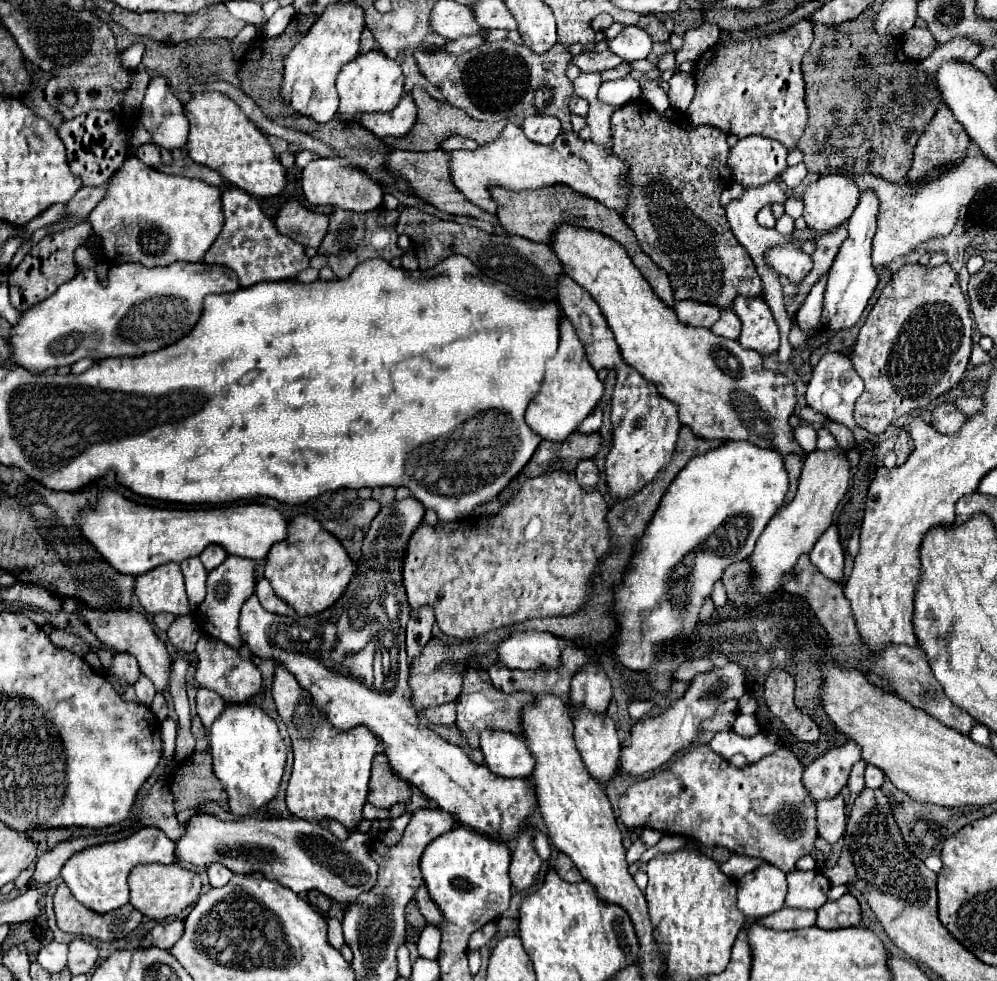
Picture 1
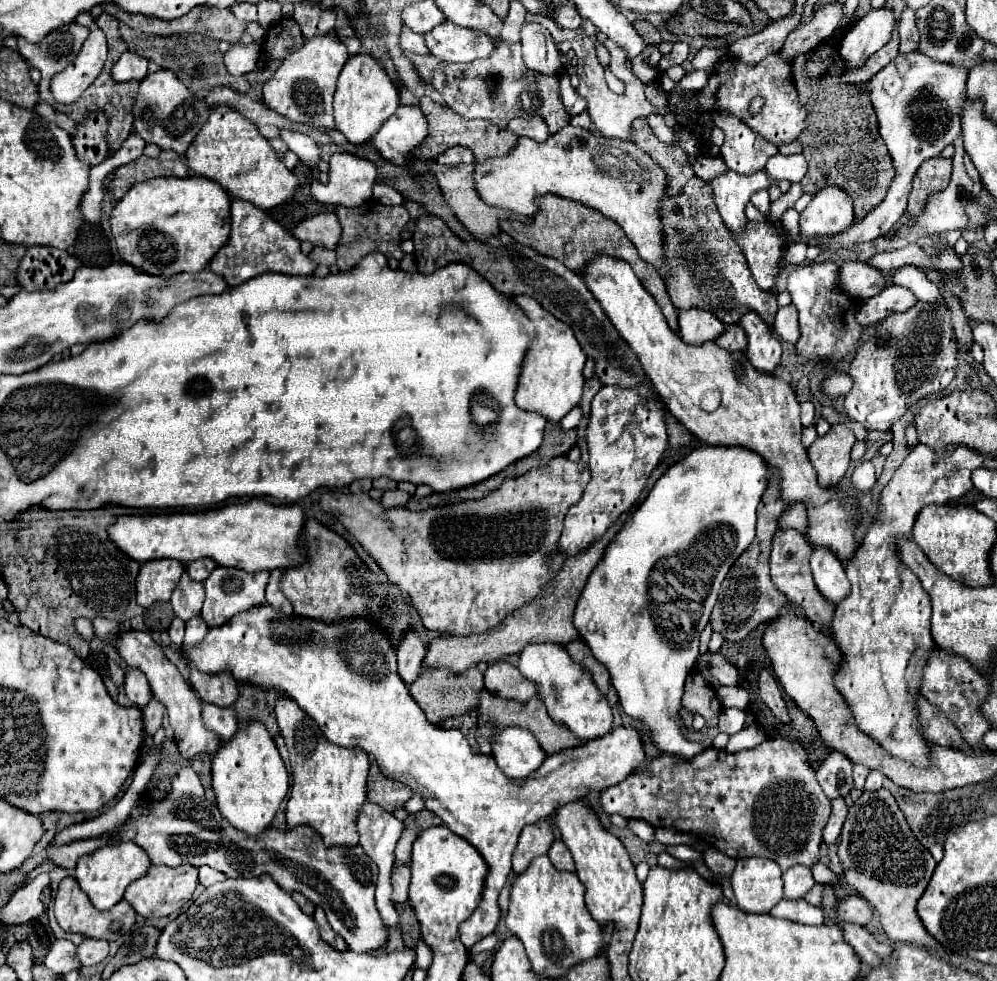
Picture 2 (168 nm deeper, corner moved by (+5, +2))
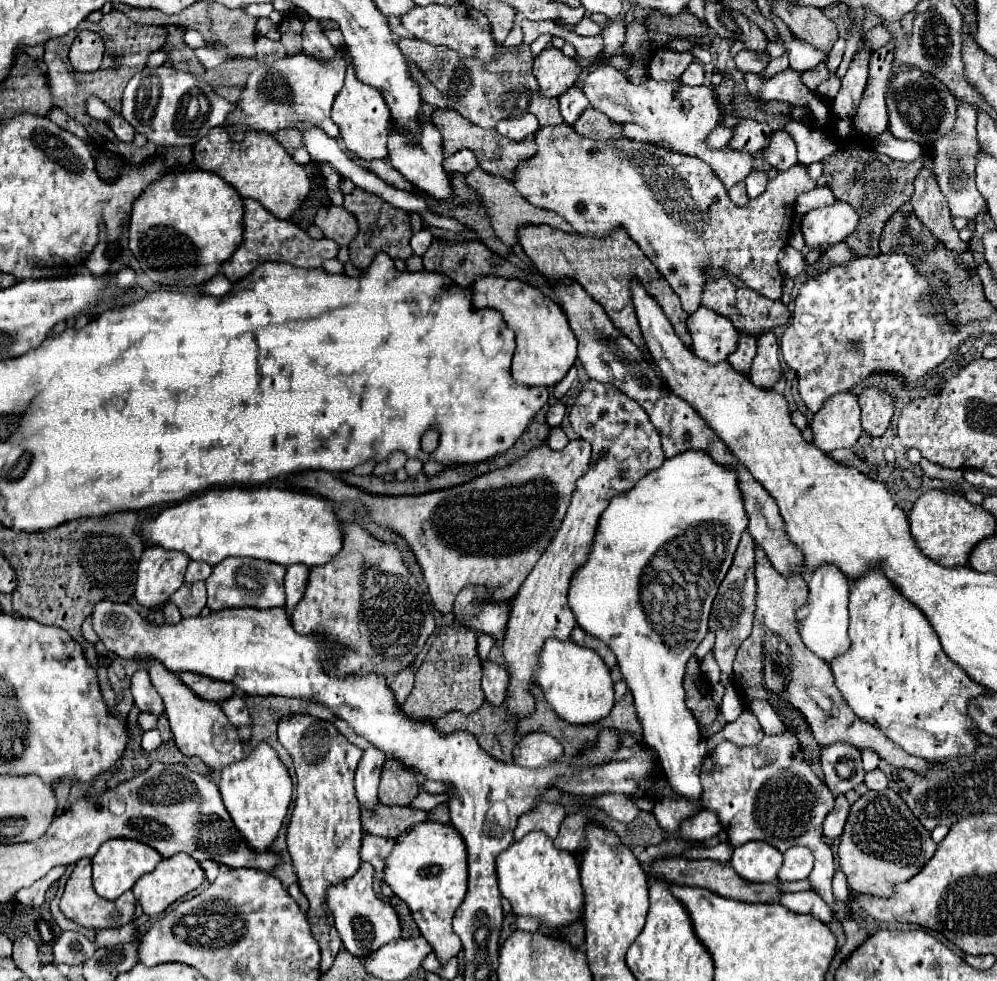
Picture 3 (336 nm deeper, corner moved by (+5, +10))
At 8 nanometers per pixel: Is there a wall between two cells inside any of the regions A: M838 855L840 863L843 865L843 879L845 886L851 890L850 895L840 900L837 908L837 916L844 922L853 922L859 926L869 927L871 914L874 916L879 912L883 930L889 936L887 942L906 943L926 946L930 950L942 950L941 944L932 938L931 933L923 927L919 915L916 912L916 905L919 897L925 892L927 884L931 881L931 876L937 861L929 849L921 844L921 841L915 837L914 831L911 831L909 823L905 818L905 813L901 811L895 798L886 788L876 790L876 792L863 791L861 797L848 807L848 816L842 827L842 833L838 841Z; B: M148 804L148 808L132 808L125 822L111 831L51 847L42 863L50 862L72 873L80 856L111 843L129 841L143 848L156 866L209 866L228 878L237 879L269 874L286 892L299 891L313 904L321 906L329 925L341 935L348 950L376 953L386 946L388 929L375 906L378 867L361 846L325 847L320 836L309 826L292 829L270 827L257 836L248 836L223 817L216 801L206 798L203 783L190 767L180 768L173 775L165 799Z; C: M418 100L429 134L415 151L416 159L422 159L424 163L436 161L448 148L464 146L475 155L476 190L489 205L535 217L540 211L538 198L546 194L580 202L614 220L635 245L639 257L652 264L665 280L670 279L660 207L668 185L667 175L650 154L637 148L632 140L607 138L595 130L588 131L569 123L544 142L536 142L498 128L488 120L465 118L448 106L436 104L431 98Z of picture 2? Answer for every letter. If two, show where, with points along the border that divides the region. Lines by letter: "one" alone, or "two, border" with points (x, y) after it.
A: two, border (851, 892), (855, 891), (860, 895), (871, 906), (873, 912)
B: one
C: two, border (519, 137), (508, 154), (476, 161)

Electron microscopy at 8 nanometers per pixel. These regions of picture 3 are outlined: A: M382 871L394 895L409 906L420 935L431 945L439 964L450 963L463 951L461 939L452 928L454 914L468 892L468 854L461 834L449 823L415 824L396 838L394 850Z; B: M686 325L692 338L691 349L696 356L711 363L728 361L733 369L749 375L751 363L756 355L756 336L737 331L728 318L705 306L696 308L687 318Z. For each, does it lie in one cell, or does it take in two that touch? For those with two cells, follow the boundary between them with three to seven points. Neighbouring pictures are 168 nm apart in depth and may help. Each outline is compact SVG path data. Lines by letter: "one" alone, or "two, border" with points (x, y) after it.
A: one
B: two, border (738, 331), (735, 347), (727, 356), (727, 360)

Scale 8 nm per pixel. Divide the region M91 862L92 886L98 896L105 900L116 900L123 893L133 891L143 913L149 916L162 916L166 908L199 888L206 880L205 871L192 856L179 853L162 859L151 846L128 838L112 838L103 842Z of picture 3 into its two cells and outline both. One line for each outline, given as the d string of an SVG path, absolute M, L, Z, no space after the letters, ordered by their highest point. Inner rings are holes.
M128 838L107 840L101 844L98 852L91 859L93 889L98 896L105 900L116 900L123 893L132 891L138 878L154 870L161 859L162 856L157 853L157 850L142 842Z
M179 853L170 856L170 858L161 859L154 870L138 878L132 891L136 902L139 902L141 908L143 908L144 914L162 916L166 908L183 898L185 894L189 894L199 888L205 880L205 871L201 869L200 863L197 863L188 854Z

